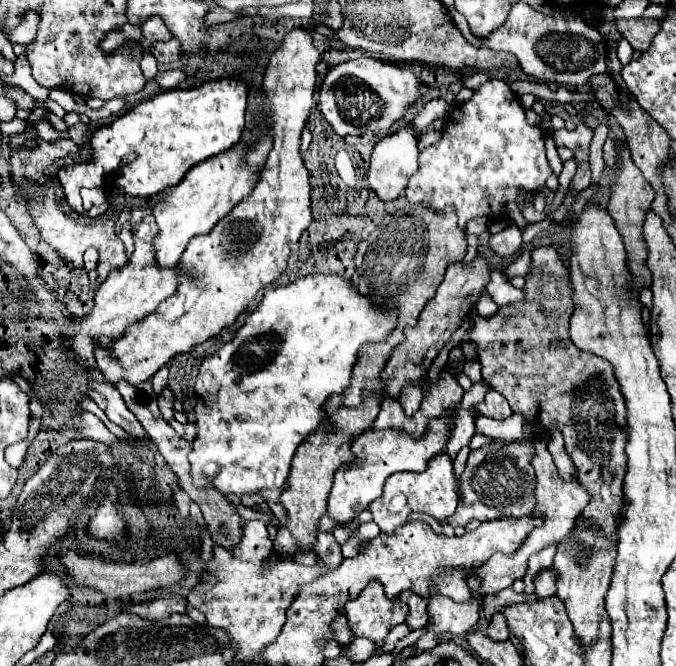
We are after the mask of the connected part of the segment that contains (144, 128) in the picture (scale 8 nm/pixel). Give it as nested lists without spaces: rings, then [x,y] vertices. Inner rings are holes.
[[[230,76],[204,82],[196,88],[168,90],[134,106],[110,126],[104,126],[92,134],[90,146],[94,150],[94,162],[60,170],[58,178],[66,192],[68,204],[82,216],[96,218],[104,214],[108,204],[84,210],[80,190],[104,188],[108,182],[108,172],[112,172],[114,188],[130,196],[154,196],[164,188],[176,186],[192,166],[222,154],[240,142],[248,92],[250,88],[244,80]],[[130,152],[136,152],[138,160],[128,168],[122,168],[120,160]]]

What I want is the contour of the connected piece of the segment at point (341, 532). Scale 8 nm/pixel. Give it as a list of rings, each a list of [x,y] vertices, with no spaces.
[[[358,520],[350,522],[348,526],[338,526],[338,528],[334,530],[334,538],[336,538],[340,544],[344,544],[344,542],[350,538],[350,534],[356,530],[356,526],[358,526]]]

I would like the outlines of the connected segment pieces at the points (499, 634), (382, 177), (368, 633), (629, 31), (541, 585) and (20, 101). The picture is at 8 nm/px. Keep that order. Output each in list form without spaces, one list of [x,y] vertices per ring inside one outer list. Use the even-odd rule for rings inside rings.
[[[502,612],[494,614],[492,620],[490,620],[490,626],[488,626],[488,636],[494,638],[494,640],[508,640],[510,632],[508,632],[508,626],[506,626],[506,618]]]
[[[414,126],[400,128],[398,132],[384,136],[372,152],[370,160],[370,170],[368,170],[368,182],[370,188],[376,192],[380,200],[396,200],[408,184],[408,178],[418,170],[418,138],[414,132]]]
[[[370,582],[356,600],[346,604],[346,618],[350,620],[352,636],[364,636],[376,646],[382,646],[386,634],[406,622],[408,608],[398,598],[390,600],[378,582]]]
[[[644,18],[616,20],[616,26],[624,34],[624,38],[630,42],[630,46],[634,50],[640,50],[640,52],[644,52],[650,46],[652,38],[660,30],[660,22],[658,20],[644,20]]]
[[[554,566],[540,570],[540,574],[534,578],[534,592],[536,596],[542,598],[550,598],[556,594],[556,580],[558,580],[558,572],[554,570]]]
[[[10,86],[10,88],[8,88],[8,94],[10,94],[10,98],[14,98],[14,100],[16,100],[18,108],[34,108],[34,106],[36,106],[36,100],[34,100],[34,98],[30,98],[22,88]]]

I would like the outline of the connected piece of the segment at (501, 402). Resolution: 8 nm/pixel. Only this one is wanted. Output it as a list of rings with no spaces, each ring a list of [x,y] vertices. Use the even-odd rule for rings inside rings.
[[[490,388],[488,392],[486,392],[486,396],[484,396],[484,400],[476,406],[476,416],[488,416],[488,418],[496,418],[496,420],[506,420],[506,418],[510,418],[512,416],[512,408],[510,408],[510,404],[506,402],[506,398],[500,394],[500,392],[496,392],[494,388]]]

